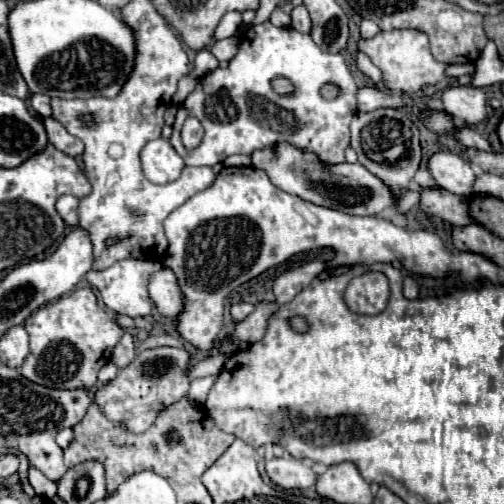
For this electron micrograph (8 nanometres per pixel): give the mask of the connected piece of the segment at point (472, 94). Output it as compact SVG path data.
M453 86L443 92L443 106L465 124L481 124L487 120L487 96L475 86Z

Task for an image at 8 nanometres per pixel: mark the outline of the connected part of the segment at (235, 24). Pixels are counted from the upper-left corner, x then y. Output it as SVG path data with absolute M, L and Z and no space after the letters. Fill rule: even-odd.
M227 12L221 18L219 26L215 28L215 40L223 40L223 38L233 36L239 30L239 26L241 26L241 14L239 12Z

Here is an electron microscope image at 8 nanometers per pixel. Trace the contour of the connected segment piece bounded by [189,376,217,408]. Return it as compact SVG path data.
M209 376L205 380L199 380L199 384L191 384L191 390L189 390L189 400L195 408L203 408L205 404L205 398L207 398L207 392L211 390L213 382L217 380L217 376Z

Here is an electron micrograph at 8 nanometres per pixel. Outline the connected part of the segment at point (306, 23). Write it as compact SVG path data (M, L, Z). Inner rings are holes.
M297 6L291 12L291 26L301 32L301 34L311 34L311 20L309 20L309 12L305 10L305 6Z

